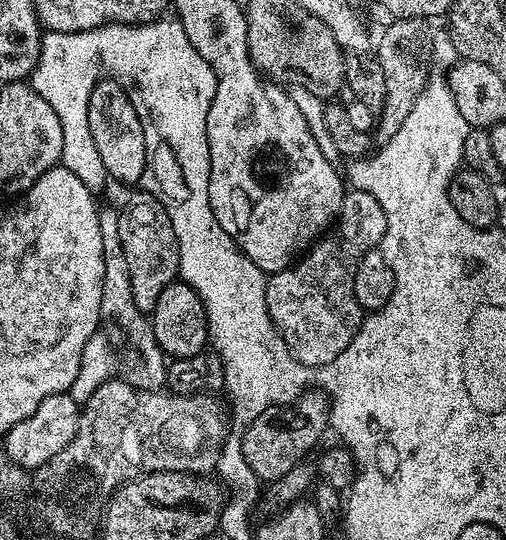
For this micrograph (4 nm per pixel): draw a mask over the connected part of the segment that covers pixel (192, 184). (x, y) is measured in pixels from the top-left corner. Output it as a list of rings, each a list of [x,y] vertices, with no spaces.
[[[158,19],[151,21],[147,25],[101,25],[98,29],[88,29],[82,33],[51,33],[46,32],[41,38],[41,54],[37,60],[37,65],[33,68],[31,74],[31,84],[33,89],[39,95],[43,95],[43,99],[47,99],[47,103],[51,103],[51,107],[55,111],[55,115],[59,115],[59,123],[69,121],[69,113],[73,113],[73,101],[81,101],[81,97],[85,97],[85,93],[92,93],[93,88],[97,86],[98,81],[102,80],[103,75],[108,75],[115,79],[129,93],[131,103],[135,107],[135,111],[139,115],[139,119],[143,123],[143,131],[145,132],[145,170],[141,176],[139,185],[140,188],[145,188],[144,192],[148,196],[161,202],[161,205],[167,211],[167,215],[171,219],[171,227],[175,227],[175,239],[179,243],[179,274],[180,280],[185,281],[199,295],[199,299],[203,299],[205,310],[207,311],[207,319],[209,320],[209,340],[216,356],[221,358],[221,364],[225,370],[225,379],[227,382],[227,393],[233,396],[233,405],[237,408],[237,413],[244,419],[252,419],[258,417],[260,413],[266,413],[268,409],[274,407],[285,407],[293,401],[301,392],[304,394],[310,388],[309,380],[312,379],[314,370],[308,365],[304,365],[301,361],[296,361],[293,358],[293,352],[285,346],[285,341],[281,337],[281,332],[278,331],[275,322],[269,318],[269,308],[267,307],[267,291],[265,283],[267,280],[266,274],[261,272],[259,267],[255,267],[255,263],[251,263],[251,259],[247,259],[247,255],[238,249],[237,244],[231,239],[231,235],[227,235],[227,231],[223,231],[223,227],[219,223],[219,219],[215,219],[215,211],[211,207],[211,199],[209,198],[209,140],[207,139],[207,115],[209,108],[213,102],[213,96],[217,91],[217,73],[203,59],[203,55],[199,55],[199,51],[195,47],[191,47],[191,39],[187,39],[187,31],[183,31],[180,20],[172,19],[173,21],[165,21],[166,19]]]

